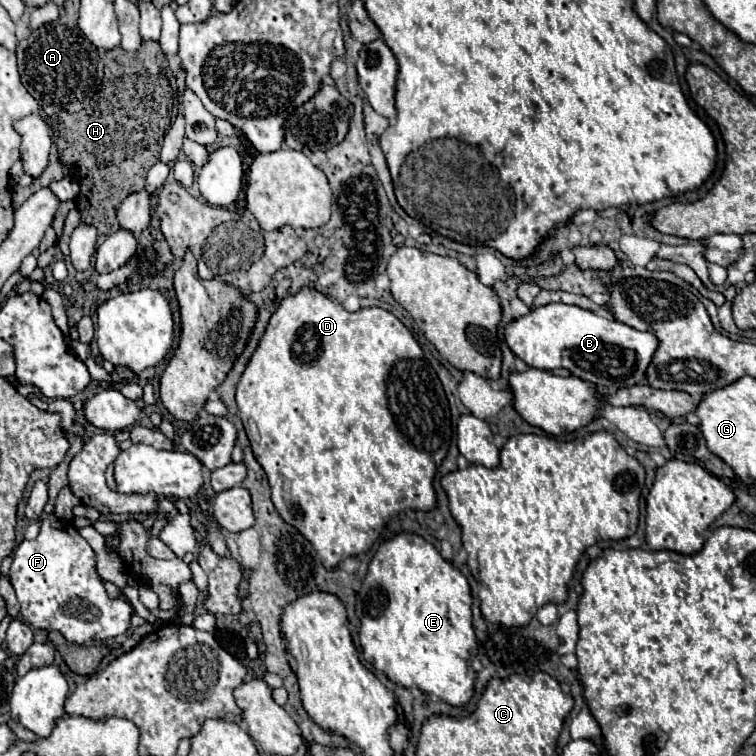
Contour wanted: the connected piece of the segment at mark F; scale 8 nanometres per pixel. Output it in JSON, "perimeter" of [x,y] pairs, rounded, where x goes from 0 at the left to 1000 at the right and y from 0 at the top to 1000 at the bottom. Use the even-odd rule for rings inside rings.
{"perimeter":[[[58,683],[53,688],[53,706],[45,714],[32,714],[19,730],[19,743],[13,749],[13,770],[21,780],[26,796],[26,815],[45,831],[77,833],[95,852],[135,849],[164,839],[172,831],[175,802],[167,791],[146,791],[138,780],[138,770],[127,757],[127,730],[122,722],[98,701],[95,690],[79,688],[74,683]]]}

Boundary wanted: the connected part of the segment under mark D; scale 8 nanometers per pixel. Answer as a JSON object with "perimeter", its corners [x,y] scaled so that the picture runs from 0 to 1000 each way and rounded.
{"perimeter":[[[407,378],[389,389],[386,394],[376,394],[357,421],[349,447],[344,450],[333,476],[328,479],[315,513],[312,513],[312,532],[317,540],[317,553],[323,558],[325,574],[333,587],[333,598],[339,608],[347,614],[357,646],[360,646],[360,664],[368,680],[389,696],[418,728],[426,746],[442,754],[455,738],[471,735],[476,730],[487,730],[497,712],[505,706],[508,693],[534,677],[534,675],[571,675],[577,672],[577,651],[571,635],[577,630],[579,616],[593,601],[595,582],[598,582],[598,558],[595,558],[595,540],[587,521],[587,513],[569,484],[563,479],[556,455],[548,450],[542,437],[516,413],[505,407],[479,407],[476,413],[460,413],[450,399],[426,392],[423,386],[410,384]]]}

